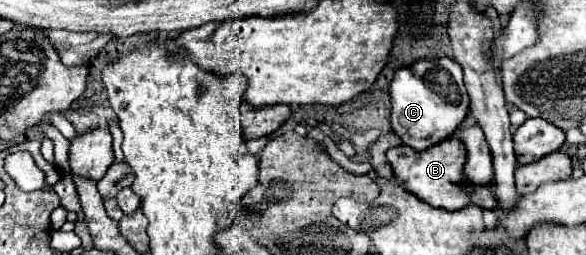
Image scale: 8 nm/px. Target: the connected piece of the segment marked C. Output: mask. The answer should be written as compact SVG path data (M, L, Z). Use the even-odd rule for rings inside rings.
M419 59L409 67L397 69L391 87L391 127L393 133L417 151L447 139L469 111L469 95L463 85L461 67L447 59Z

